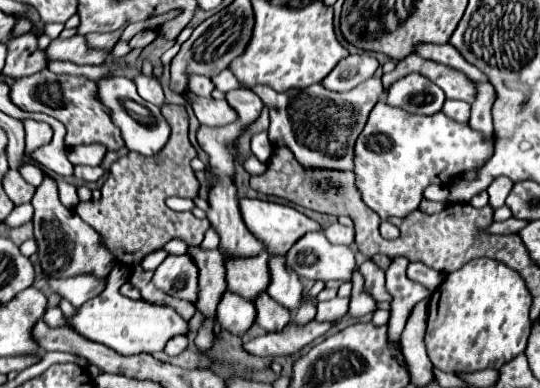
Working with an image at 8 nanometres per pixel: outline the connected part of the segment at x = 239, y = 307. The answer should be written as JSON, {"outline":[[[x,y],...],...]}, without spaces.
{"outline":[[[225,291],[217,305],[217,323],[221,329],[227,329],[235,335],[243,335],[255,321],[255,309],[249,299],[243,299],[237,293]]]}

